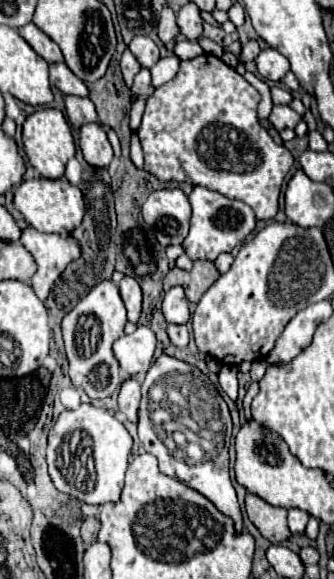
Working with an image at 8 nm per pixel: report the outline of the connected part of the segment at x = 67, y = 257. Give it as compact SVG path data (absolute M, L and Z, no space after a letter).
M26 227L22 231L20 243L38 263L38 271L32 277L32 289L42 301L46 301L52 285L62 275L66 265L82 257L82 247L72 235L48 235L36 231L34 227Z

